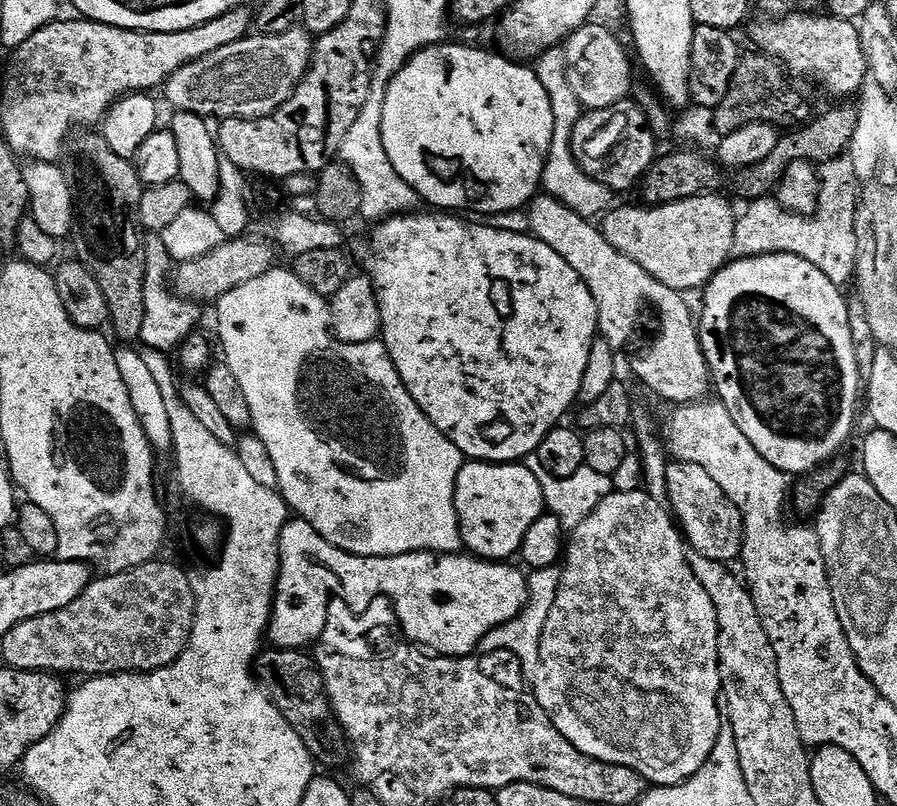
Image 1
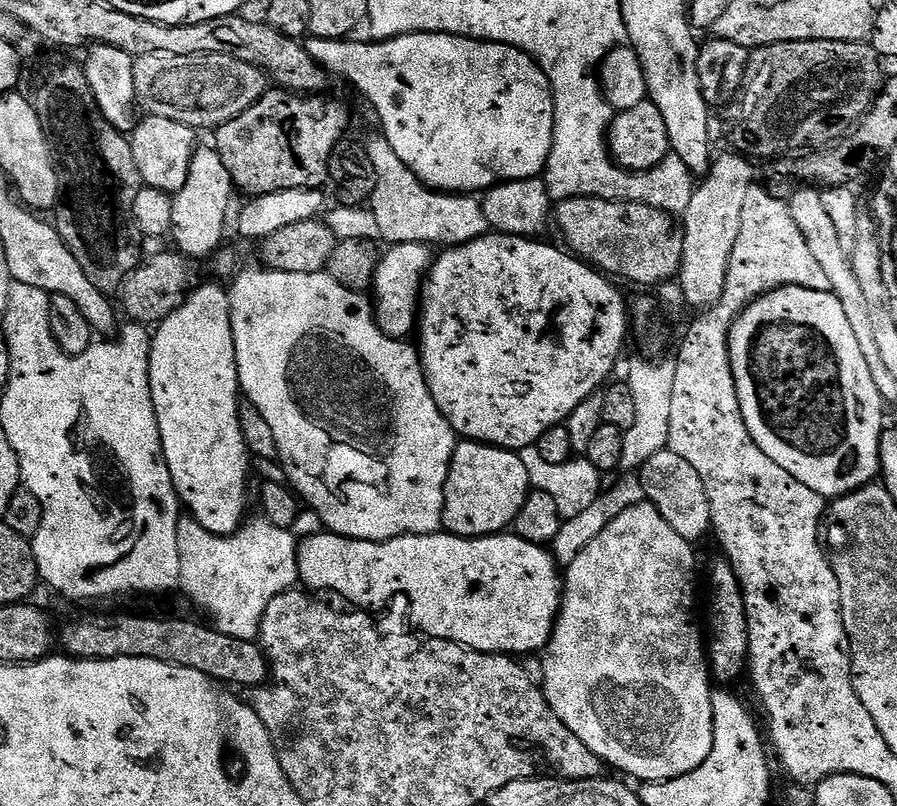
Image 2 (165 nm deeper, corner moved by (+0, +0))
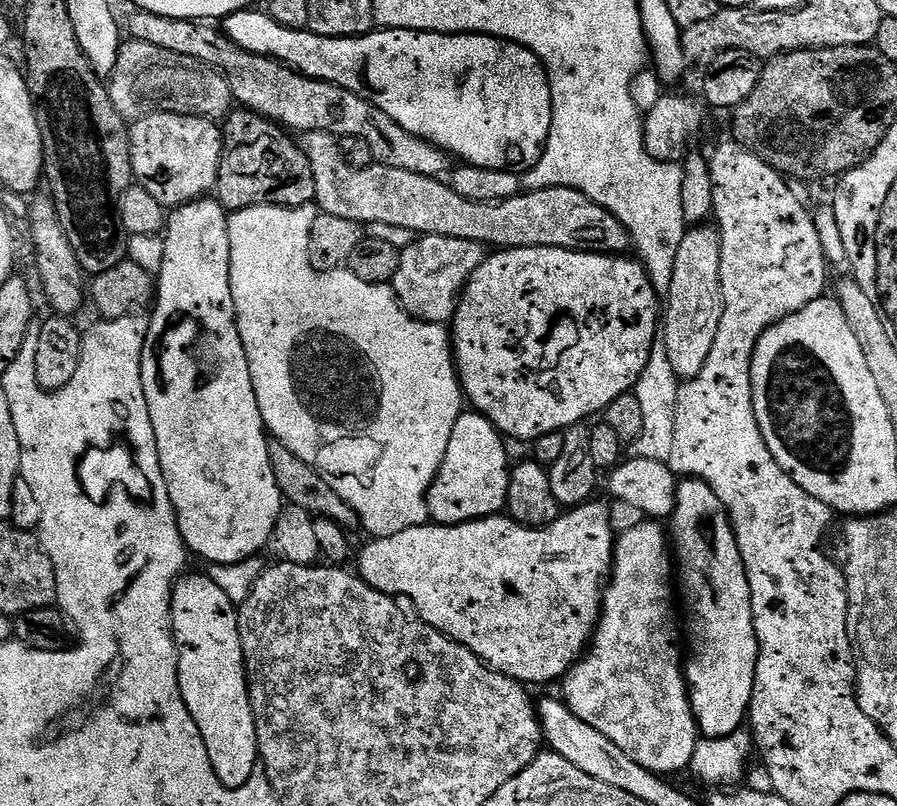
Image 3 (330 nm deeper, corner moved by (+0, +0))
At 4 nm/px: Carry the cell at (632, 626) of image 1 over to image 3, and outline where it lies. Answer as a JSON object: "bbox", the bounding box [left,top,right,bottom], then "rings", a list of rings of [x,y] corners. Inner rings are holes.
{"bbox":[562,522,698,774],"rings":[[[645,522],[619,533],[600,622],[587,652],[562,681],[562,699],[586,726],[606,734],[638,766],[669,774],[691,765],[698,729],[682,667],[678,604],[672,601],[674,556],[665,529],[656,524]]]}

